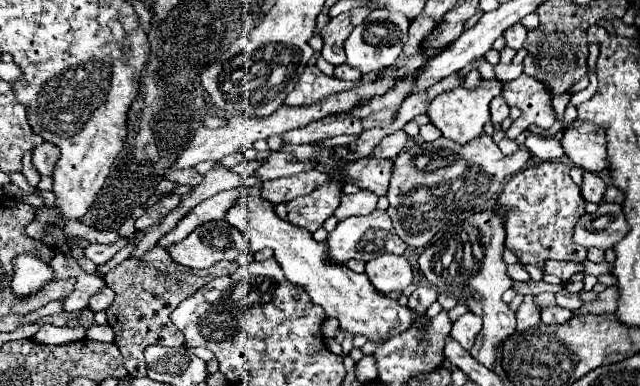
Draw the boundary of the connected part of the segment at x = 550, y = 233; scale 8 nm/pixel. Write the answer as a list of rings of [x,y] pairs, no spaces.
[[[535,162],[533,166],[515,174],[501,192],[495,214],[503,216],[505,248],[509,248],[519,262],[543,266],[543,260],[573,260],[583,262],[587,250],[573,244],[573,226],[585,212],[581,188],[569,176],[571,166],[563,162]]]

